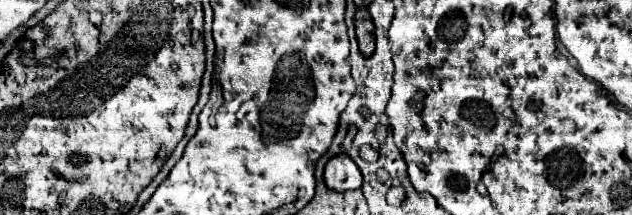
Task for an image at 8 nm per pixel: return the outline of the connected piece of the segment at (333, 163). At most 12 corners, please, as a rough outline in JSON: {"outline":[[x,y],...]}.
{"outline":[[340,153],[326,163],[324,181],[332,191],[360,189],[362,173]]}

